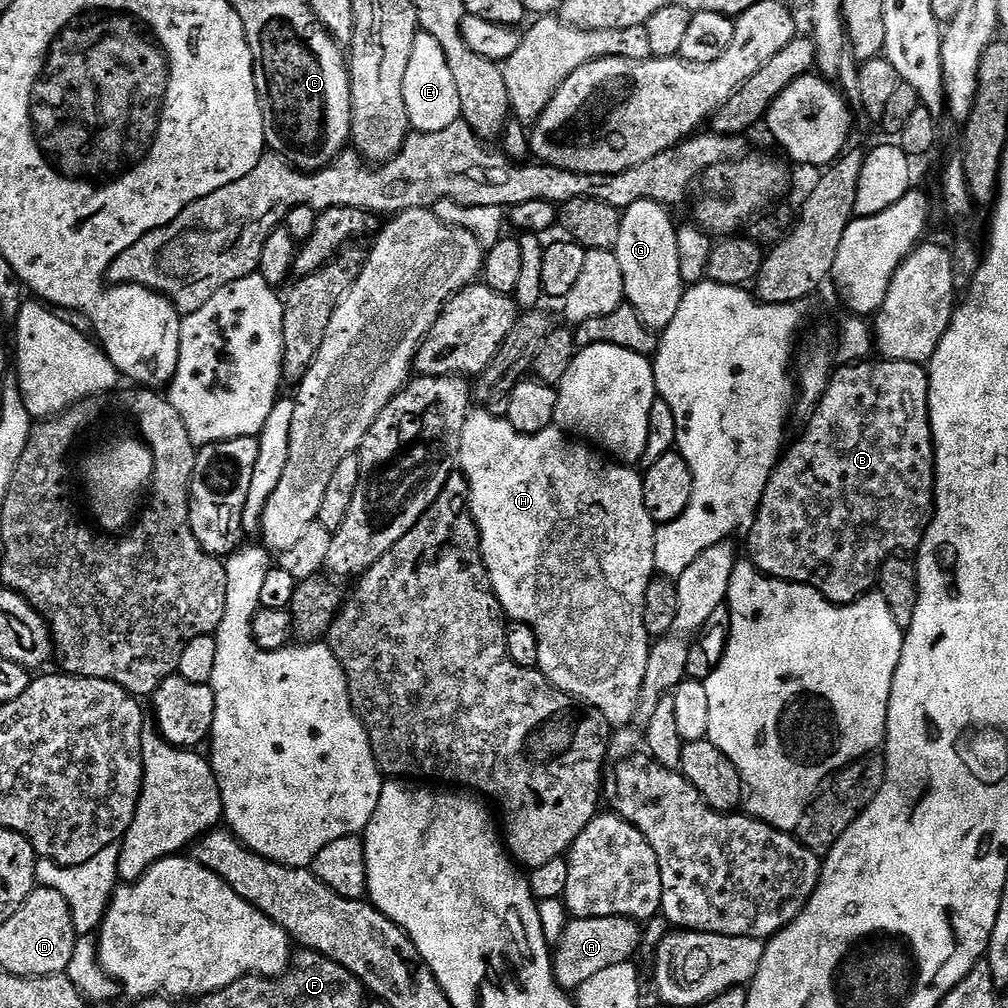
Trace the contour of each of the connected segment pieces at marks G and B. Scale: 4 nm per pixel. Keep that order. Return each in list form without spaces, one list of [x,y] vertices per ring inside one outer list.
[[[653,200],[634,202],[623,209],[614,249],[622,270],[625,301],[632,305],[644,325],[653,330],[670,326],[686,291],[678,270],[677,225],[672,224],[672,216],[668,212],[671,211],[665,205]]]
[[[881,359],[880,364],[872,364],[873,362],[852,362],[847,366],[837,367],[833,371],[831,380],[828,381],[826,390],[821,394],[820,401],[815,408],[811,409],[808,425],[804,428],[804,433],[793,442],[787,445],[786,451],[776,461],[776,466],[772,470],[772,476],[768,479],[768,485],[764,488],[764,493],[760,499],[759,506],[756,507],[756,518],[752,521],[748,532],[748,552],[751,563],[755,564],[759,571],[766,576],[771,576],[773,580],[789,580],[791,584],[808,584],[816,592],[820,592],[832,604],[853,604],[855,600],[859,600],[862,596],[867,596],[873,591],[876,584],[876,574],[880,570],[880,566],[887,562],[891,556],[897,554],[912,554],[920,547],[920,540],[924,537],[924,529],[928,527],[928,521],[932,518],[932,509],[934,507],[934,461],[932,459],[932,427],[930,426],[930,418],[928,417],[928,373],[919,364],[907,364],[905,360],[886,360]]]

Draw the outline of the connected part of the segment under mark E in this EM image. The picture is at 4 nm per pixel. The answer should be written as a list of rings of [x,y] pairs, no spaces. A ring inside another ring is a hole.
[[[419,31],[410,50],[410,63],[406,65],[406,82],[402,86],[406,98],[406,114],[409,125],[418,132],[437,132],[461,119],[458,102],[458,86],[450,66],[446,66],[446,54],[438,46],[438,38],[426,31]]]

